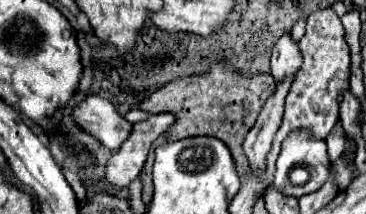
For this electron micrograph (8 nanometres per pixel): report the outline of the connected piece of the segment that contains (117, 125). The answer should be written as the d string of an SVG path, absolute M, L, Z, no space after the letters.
M88 95L86 101L74 109L74 119L82 129L92 133L112 151L118 151L124 139L132 133L132 123L126 121L116 107L100 95Z

